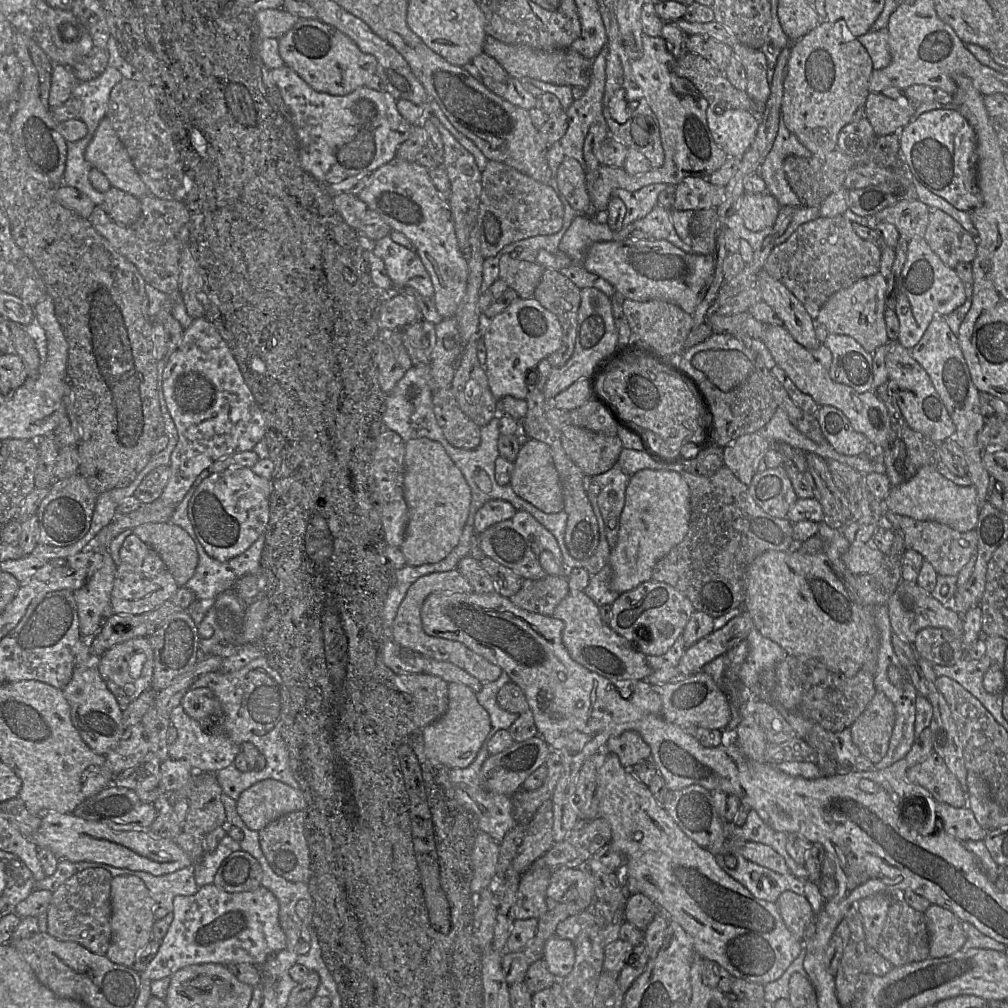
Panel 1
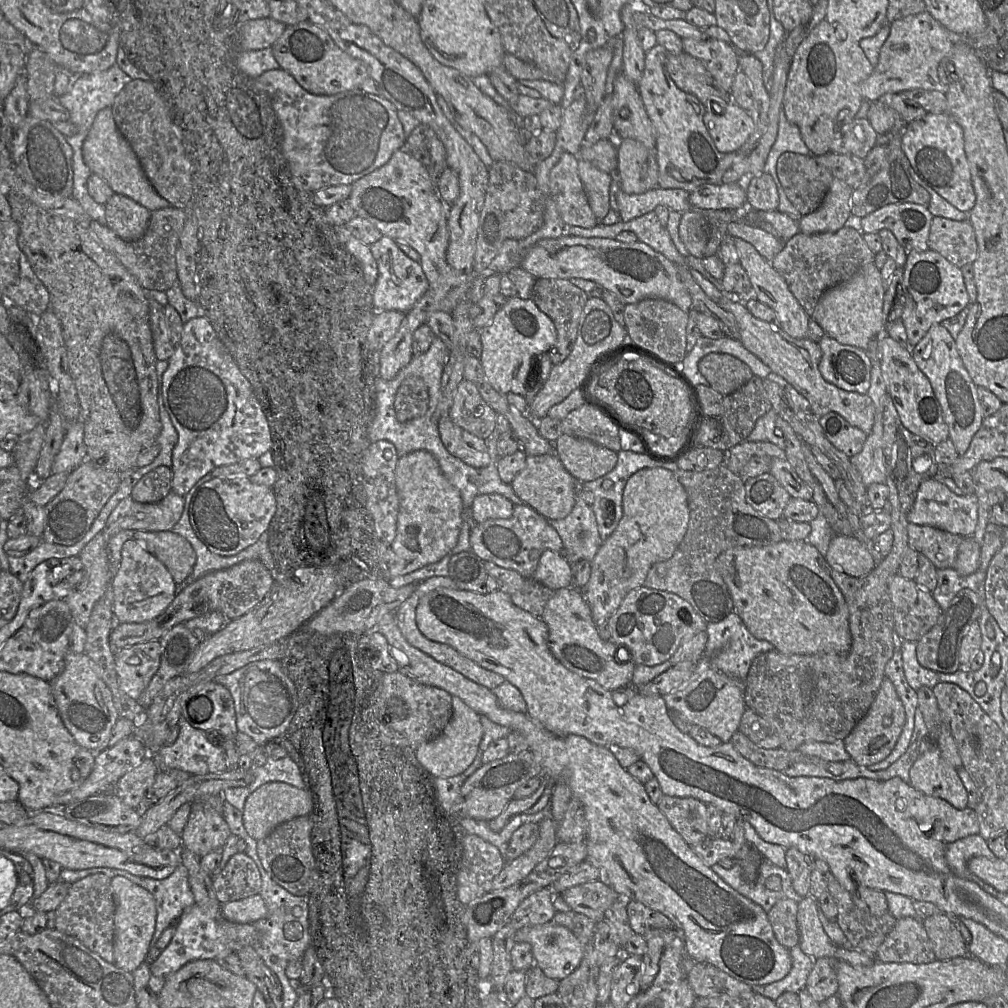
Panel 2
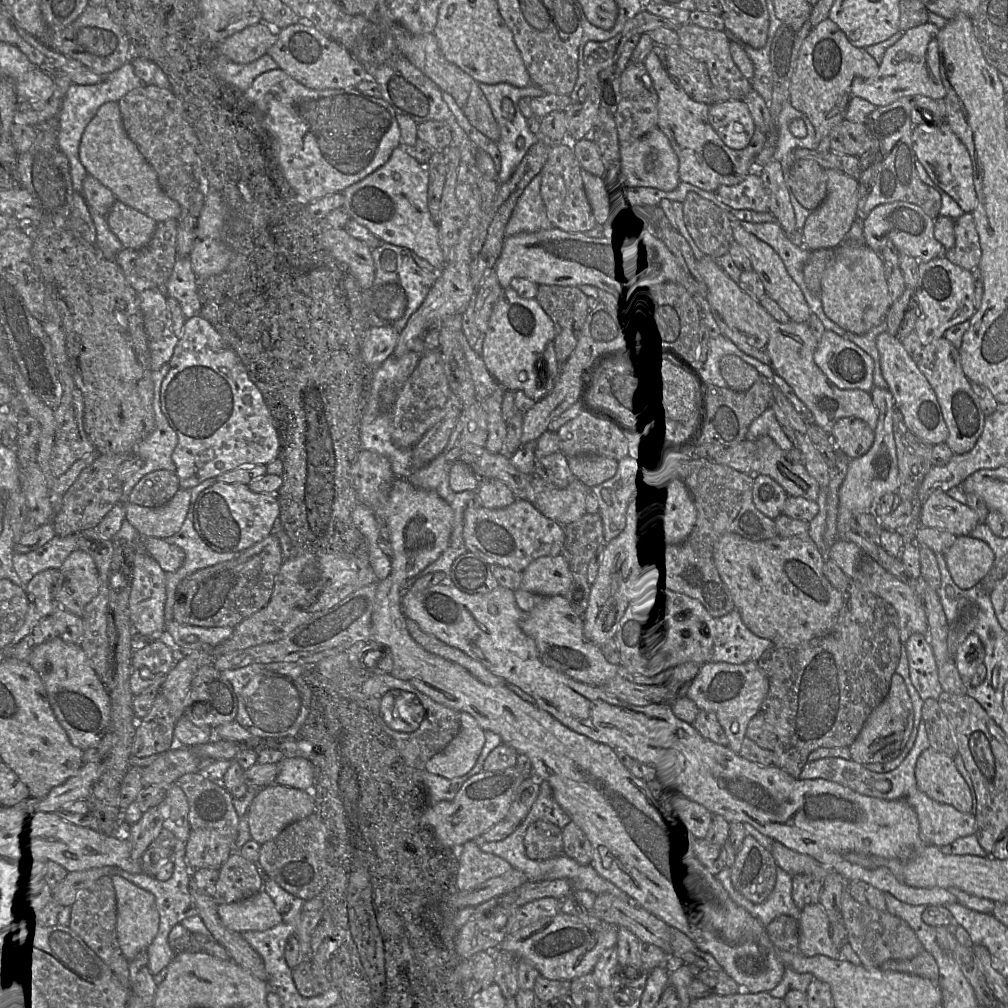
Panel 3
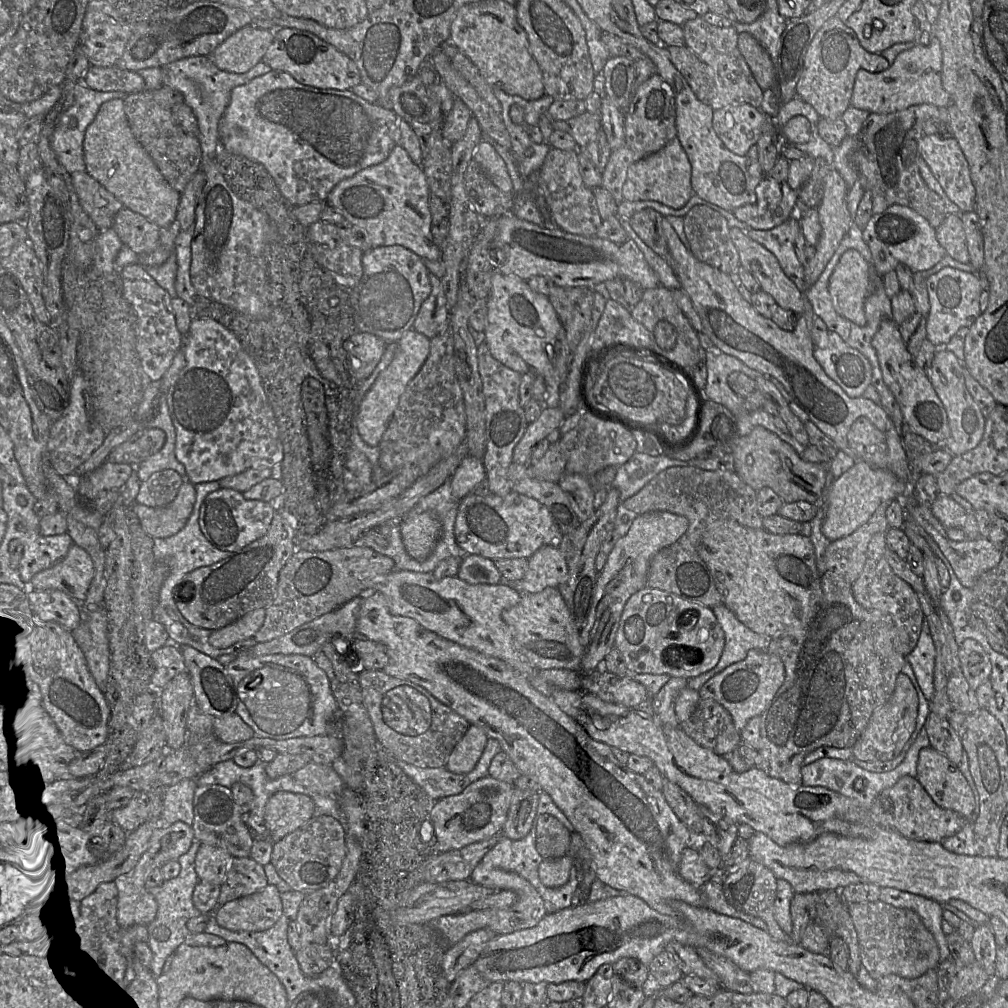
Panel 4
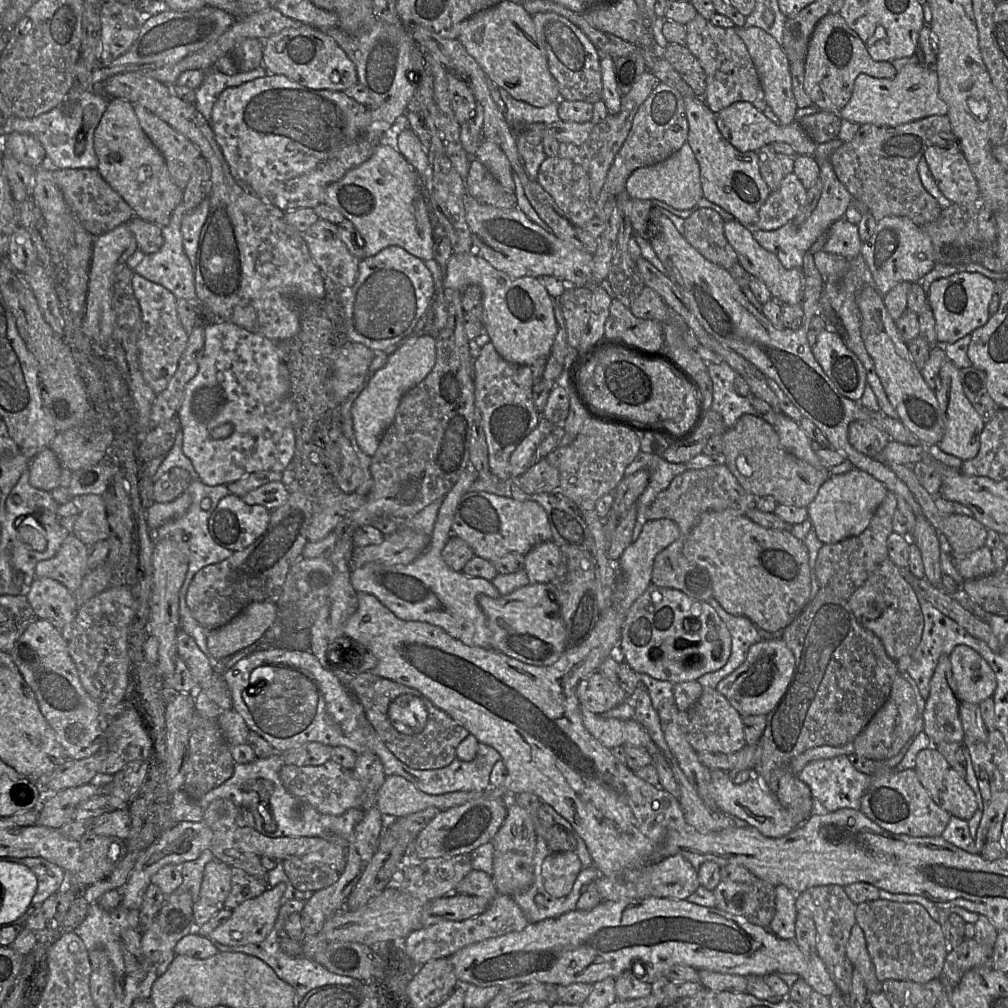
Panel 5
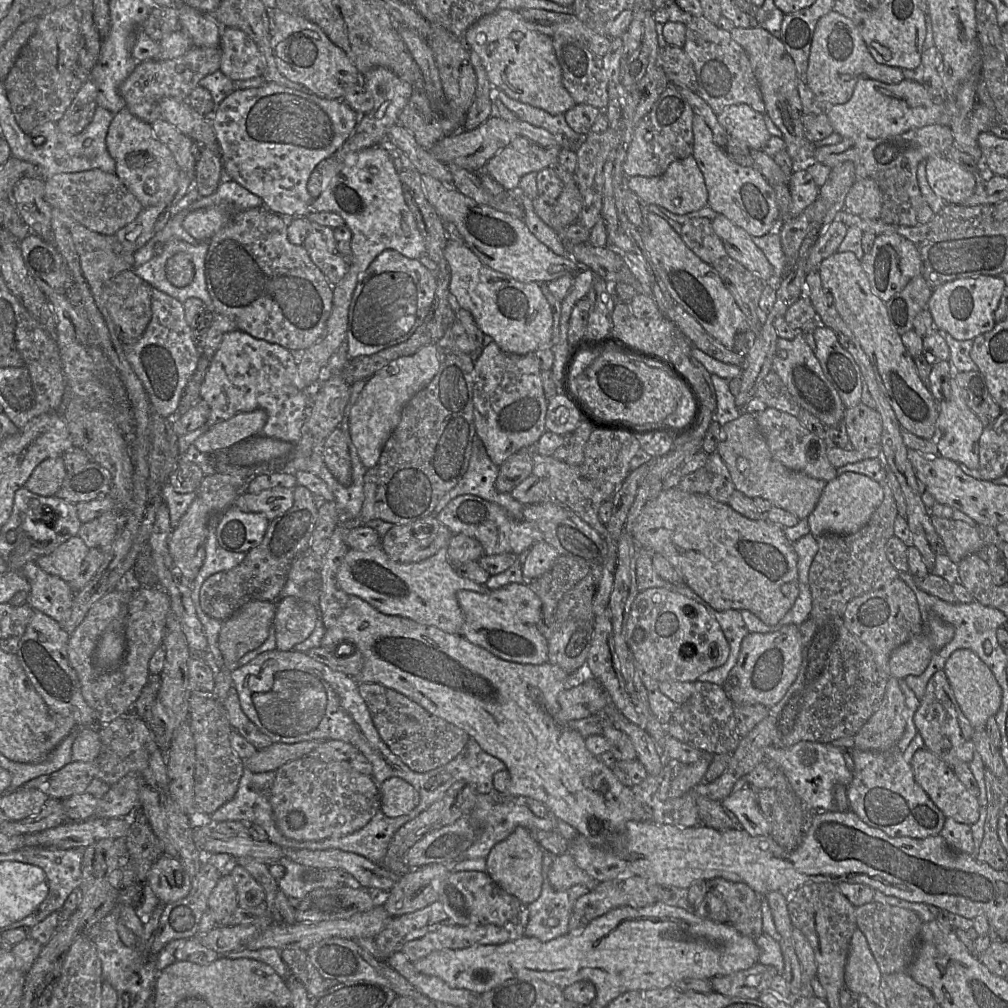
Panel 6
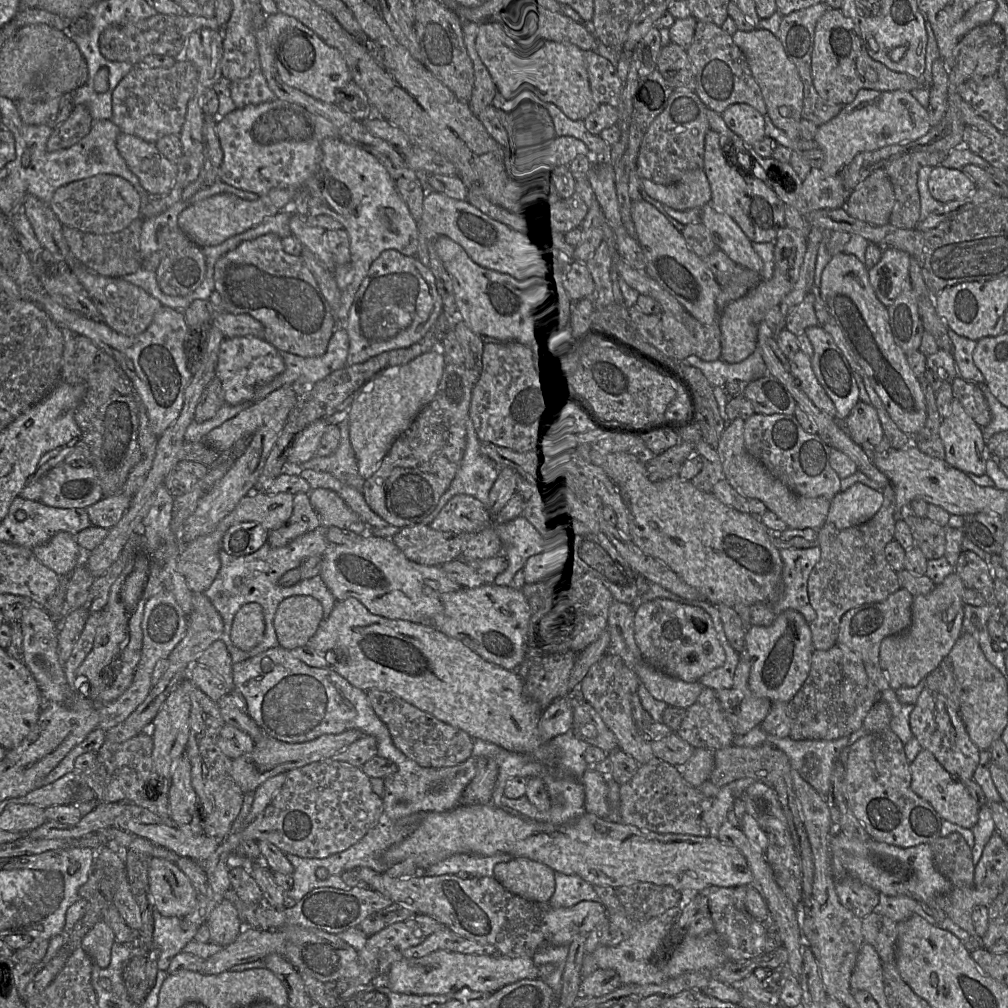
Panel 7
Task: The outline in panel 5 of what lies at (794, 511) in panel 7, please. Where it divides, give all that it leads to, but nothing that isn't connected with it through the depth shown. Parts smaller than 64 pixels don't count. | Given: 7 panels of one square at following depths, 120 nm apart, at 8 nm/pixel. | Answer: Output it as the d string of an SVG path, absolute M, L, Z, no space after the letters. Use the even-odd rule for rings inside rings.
M744 414L736 424L723 433L723 452L727 468L736 478L741 487L756 498L765 495L773 496L780 505L806 507L815 499L817 493L828 478L830 470L815 468L809 463L787 452L780 444L779 436L774 426L767 423L758 415Z

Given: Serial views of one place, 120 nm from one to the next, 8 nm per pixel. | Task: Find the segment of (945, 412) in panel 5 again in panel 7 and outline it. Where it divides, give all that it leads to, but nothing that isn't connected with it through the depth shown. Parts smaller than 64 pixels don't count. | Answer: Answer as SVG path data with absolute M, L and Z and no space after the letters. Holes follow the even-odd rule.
M952 399L950 413L942 419L938 434L944 445L944 460L950 466L966 474L986 474L989 452L982 428L966 413L958 399Z

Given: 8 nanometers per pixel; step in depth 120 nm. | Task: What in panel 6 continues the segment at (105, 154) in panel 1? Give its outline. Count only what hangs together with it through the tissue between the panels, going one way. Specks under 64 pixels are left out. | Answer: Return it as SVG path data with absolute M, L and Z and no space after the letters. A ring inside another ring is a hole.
M124 107L114 114L106 136L106 146L115 160L115 174L143 208L164 205L171 201L177 189L180 169L171 151L156 138L150 124Z

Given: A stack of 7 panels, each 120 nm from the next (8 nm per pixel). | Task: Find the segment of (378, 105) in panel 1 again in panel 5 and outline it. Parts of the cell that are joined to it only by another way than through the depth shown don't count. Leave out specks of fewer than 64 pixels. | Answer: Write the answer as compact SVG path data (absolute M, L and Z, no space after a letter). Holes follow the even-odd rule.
M269 74L240 86L225 89L213 107L211 118L211 126L216 140L235 178L246 185L254 195L284 212L300 208L314 209L323 203L325 190L330 184L340 180L348 171L361 165L372 156L377 146L380 145L380 140L364 139L363 132L371 122L372 116L369 108L348 96L346 92L310 89L286 76L276 74Z

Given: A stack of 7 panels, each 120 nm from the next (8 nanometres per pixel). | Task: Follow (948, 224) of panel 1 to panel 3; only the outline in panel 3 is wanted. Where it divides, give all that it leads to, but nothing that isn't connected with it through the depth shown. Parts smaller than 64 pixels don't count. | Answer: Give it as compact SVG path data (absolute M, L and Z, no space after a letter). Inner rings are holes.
M972 213L954 219L954 234L955 245L945 250L944 256L953 264L972 271L981 259L980 240Z

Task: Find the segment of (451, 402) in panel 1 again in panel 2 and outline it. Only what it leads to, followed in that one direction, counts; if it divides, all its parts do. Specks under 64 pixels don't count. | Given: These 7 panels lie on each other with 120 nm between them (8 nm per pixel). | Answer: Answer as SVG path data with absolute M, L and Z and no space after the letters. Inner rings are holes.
M448 415L442 416L437 426L444 447L454 457L474 468L490 464L491 457L485 440L457 426Z

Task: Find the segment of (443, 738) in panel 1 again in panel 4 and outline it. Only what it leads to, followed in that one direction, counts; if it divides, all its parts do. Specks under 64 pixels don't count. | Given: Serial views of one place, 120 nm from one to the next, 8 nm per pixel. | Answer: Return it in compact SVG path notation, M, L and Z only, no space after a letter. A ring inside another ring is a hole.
M470 725L465 735L451 752L445 768L455 774L471 772L483 753L487 739L481 729Z

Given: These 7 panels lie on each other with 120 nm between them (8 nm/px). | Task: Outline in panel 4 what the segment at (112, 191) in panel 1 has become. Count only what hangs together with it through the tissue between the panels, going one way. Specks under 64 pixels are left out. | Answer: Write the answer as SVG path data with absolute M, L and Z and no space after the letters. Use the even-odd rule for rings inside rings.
M125 207L116 214L112 229L121 242L136 254L150 253L161 245L161 229L144 216Z

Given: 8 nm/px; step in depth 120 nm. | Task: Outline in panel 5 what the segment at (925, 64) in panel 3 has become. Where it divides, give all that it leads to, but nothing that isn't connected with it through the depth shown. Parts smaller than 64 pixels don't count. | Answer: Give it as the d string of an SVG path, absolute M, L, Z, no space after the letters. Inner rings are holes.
M908 64L892 79L874 78L859 74L854 82L852 96L838 115L843 120L876 126L897 126L934 115L947 115L948 106L940 97L935 68Z

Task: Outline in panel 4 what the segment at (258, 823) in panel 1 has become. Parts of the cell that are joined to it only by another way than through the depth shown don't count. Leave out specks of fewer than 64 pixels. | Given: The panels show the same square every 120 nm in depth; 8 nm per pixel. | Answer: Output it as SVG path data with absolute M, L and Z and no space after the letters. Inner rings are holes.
M279 791L267 801L264 826L267 838L276 842L304 825L314 815L315 804L304 794Z

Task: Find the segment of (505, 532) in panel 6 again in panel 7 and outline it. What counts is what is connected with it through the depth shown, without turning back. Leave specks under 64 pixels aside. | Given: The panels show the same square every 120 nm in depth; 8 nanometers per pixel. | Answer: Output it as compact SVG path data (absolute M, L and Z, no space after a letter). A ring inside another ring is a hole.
M457 494L452 497L430 523L437 531L476 533L492 524L493 515L473 496Z

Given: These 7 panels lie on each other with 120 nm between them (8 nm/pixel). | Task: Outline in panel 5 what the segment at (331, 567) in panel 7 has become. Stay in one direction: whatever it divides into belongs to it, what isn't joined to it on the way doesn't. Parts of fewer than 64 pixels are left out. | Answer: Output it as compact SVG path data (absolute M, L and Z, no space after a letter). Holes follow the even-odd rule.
M470 463L443 498L430 544L415 561L405 566L368 563L354 568L350 581L357 593L374 595L401 620L426 622L440 627L467 646L492 649L491 632L477 597L486 595L499 598L499 591L486 579L467 577L462 572L452 570L442 558L443 548L452 535L451 526L458 504L477 478L478 473Z

